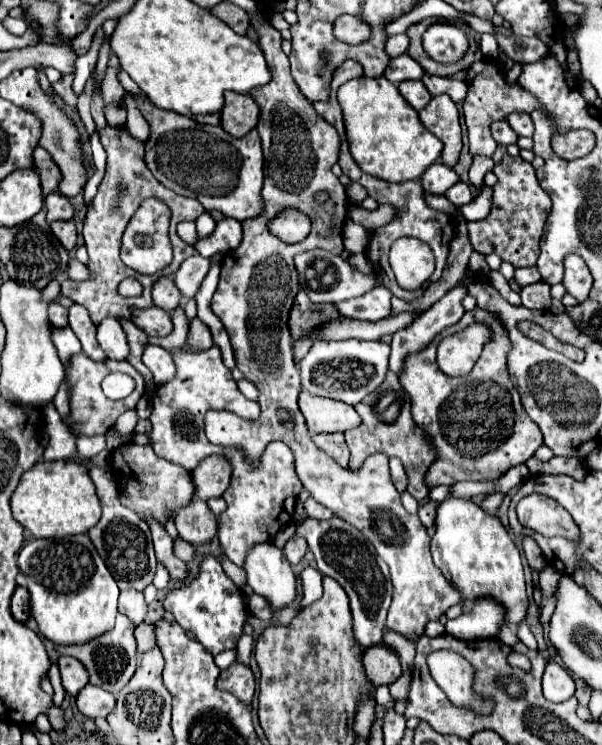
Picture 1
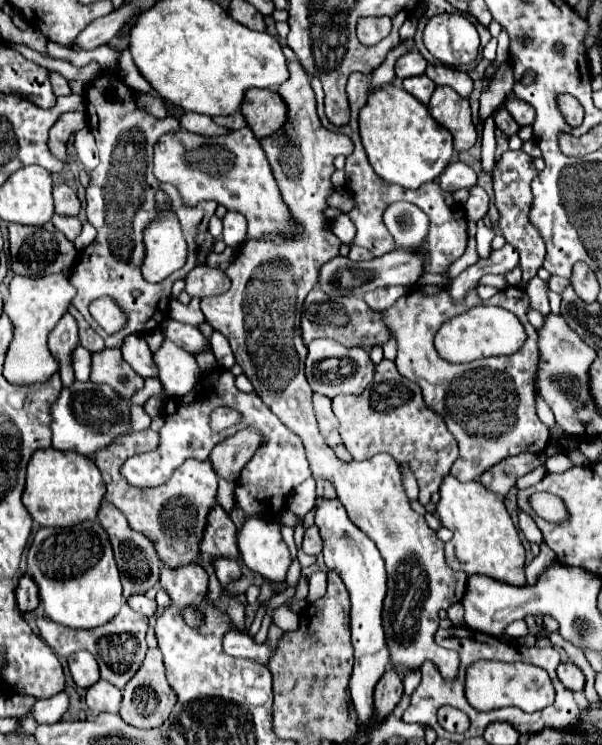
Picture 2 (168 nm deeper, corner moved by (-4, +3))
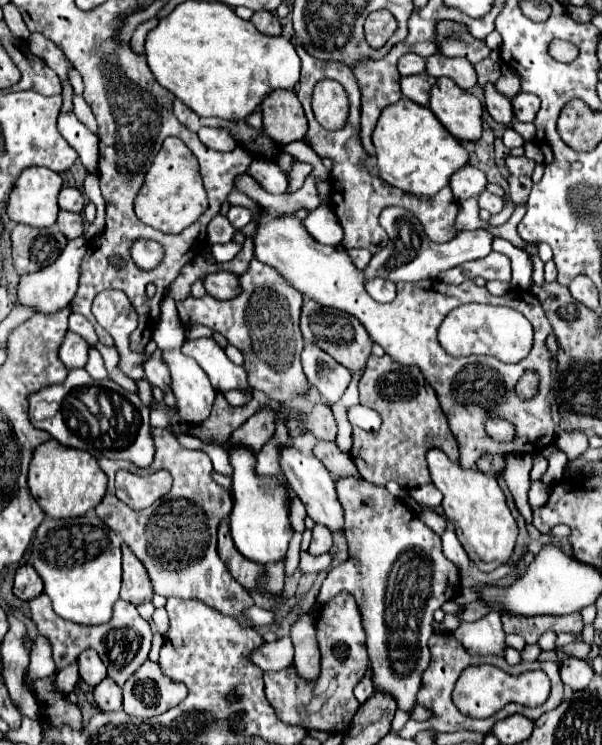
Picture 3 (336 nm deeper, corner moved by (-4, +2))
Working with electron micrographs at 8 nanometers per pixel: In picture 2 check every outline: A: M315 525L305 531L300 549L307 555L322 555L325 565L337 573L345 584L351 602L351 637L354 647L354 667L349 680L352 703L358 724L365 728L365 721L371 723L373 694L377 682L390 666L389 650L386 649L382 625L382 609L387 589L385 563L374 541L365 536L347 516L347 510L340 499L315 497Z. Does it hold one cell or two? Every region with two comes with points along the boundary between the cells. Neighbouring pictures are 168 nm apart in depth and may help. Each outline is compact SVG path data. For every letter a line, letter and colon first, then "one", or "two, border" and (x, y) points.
A: two, border (316, 524), (322, 540), (321, 554)

